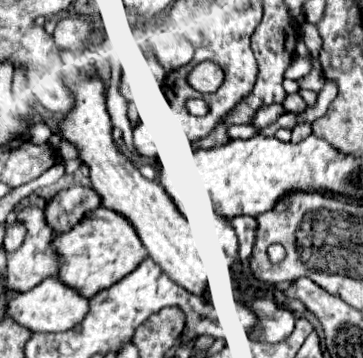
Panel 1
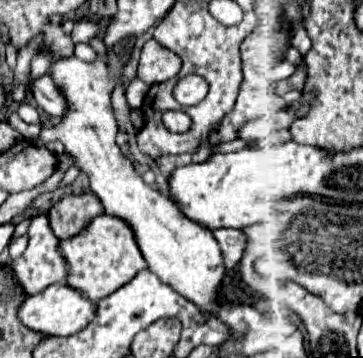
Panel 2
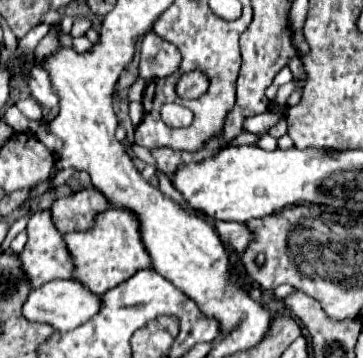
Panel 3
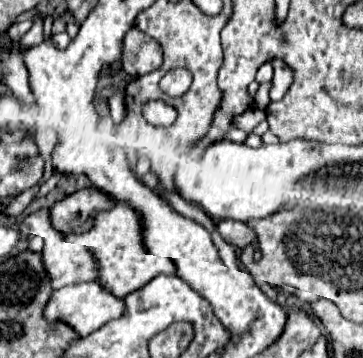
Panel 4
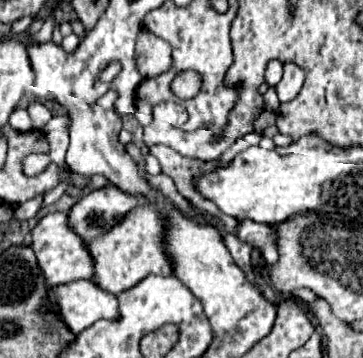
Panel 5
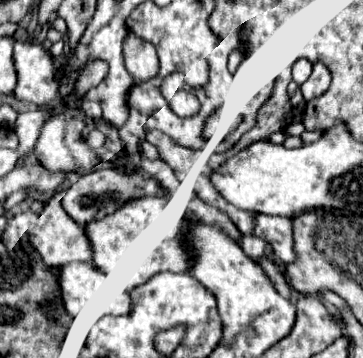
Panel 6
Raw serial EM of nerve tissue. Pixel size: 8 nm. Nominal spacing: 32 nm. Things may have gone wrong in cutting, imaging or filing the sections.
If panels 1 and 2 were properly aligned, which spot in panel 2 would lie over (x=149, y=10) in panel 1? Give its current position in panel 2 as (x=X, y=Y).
(x=148, y=14)

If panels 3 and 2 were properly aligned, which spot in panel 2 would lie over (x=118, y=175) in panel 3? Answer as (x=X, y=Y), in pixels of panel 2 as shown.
(x=118, y=180)

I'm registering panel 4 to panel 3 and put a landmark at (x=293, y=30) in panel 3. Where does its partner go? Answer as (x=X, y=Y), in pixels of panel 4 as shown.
(x=275, y=27)

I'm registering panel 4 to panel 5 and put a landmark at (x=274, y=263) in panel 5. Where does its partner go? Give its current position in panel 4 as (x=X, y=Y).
(x=260, y=261)

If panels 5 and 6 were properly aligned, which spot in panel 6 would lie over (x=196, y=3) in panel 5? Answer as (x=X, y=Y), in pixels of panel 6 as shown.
(x=177, y=2)

